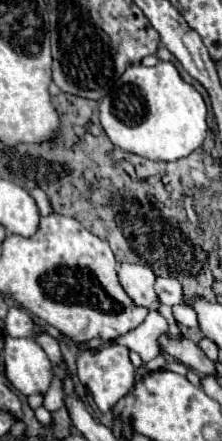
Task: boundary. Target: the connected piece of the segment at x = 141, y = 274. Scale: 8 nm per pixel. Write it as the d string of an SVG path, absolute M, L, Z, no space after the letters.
M119 263L117 279L135 305L141 305L147 309L155 309L159 305L159 299L153 289L155 275L149 267L133 265L133 263Z

